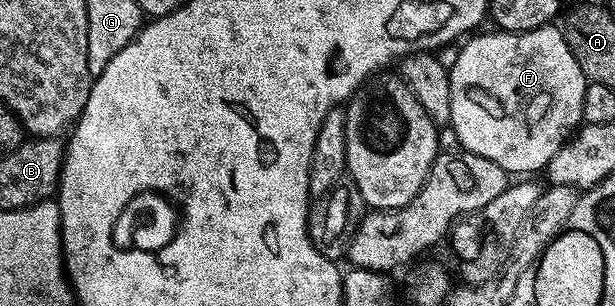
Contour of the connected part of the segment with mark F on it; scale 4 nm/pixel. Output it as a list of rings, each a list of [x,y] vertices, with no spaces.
[[[557,24],[545,25],[536,31],[524,31],[523,33],[493,32],[479,32],[477,35],[471,36],[461,46],[459,58],[456,59],[456,65],[449,70],[450,86],[452,87],[450,125],[454,127],[457,135],[459,135],[459,143],[465,152],[475,153],[477,157],[483,157],[484,159],[492,159],[492,163],[496,163],[501,169],[506,170],[507,174],[534,175],[537,169],[538,172],[545,170],[546,164],[552,159],[552,155],[556,155],[556,151],[560,151],[562,144],[570,140],[579,126],[583,124],[582,108],[584,107],[584,91],[588,82],[585,75],[580,71],[580,63],[576,63],[576,55],[572,55],[572,51],[568,47],[565,32]]]

